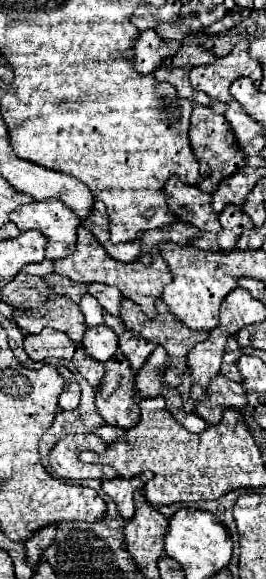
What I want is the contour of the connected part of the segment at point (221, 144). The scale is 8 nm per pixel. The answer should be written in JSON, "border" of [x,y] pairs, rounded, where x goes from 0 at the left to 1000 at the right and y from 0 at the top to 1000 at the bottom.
{"border":[[[726,178],[711,240],[718,240],[718,250],[726,250],[733,271],[741,271],[741,278],[748,278],[748,285],[756,285],[756,295],[771,299],[771,309],[748,316],[748,326],[756,326],[756,330],[778,330],[778,333],[801,333],[801,330],[808,330],[808,323],[801,323],[801,316],[793,316],[793,302],[801,302],[801,299],[853,292],[853,302],[876,302],[883,295],[898,295],[906,288],[929,285],[921,268],[914,268],[914,261],[898,257],[891,240],[883,240],[883,233],[876,233],[876,226],[868,226],[853,206],[846,206],[838,199],[816,199],[793,185]]]}

